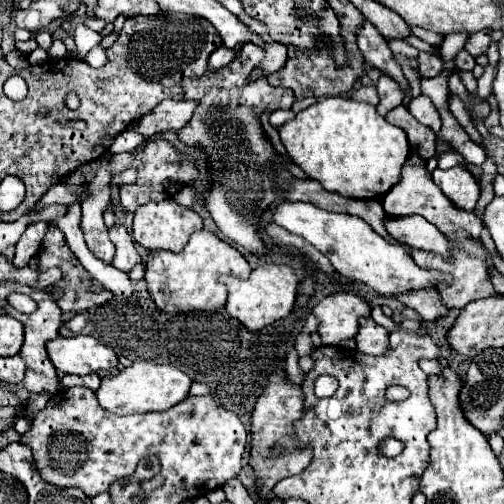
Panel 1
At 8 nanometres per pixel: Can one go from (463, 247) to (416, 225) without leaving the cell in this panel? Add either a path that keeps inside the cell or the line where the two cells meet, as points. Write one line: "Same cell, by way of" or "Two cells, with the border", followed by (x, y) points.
Two cells, with the border (413, 249), (433, 252), (435, 255), (440, 255), (444, 260), (450, 261), (453, 259), (453, 244), (448, 237)

